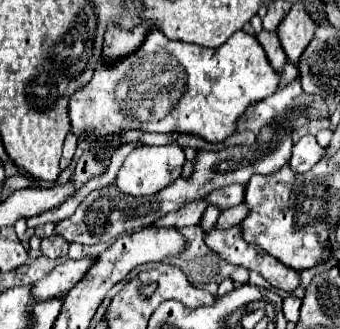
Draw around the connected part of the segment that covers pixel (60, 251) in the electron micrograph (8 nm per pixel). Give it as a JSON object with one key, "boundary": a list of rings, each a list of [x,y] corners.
{"boundary":[[[56,235],[44,237],[40,249],[42,249],[42,253],[44,253],[46,257],[58,261],[58,259],[64,259],[64,257],[68,255],[68,241],[64,241],[62,237],[56,237]]]}

